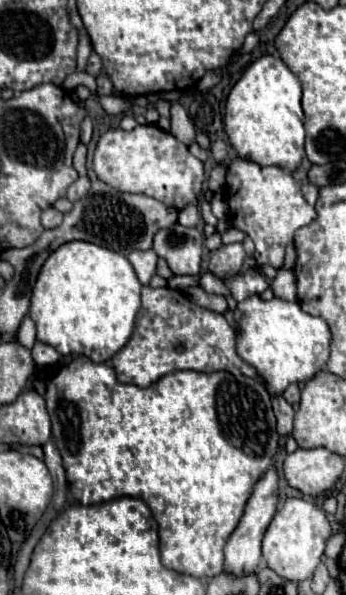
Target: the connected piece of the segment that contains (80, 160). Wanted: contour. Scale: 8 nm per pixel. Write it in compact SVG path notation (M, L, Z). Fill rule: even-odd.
M80 143L74 153L74 169L80 177L86 177L86 147Z

